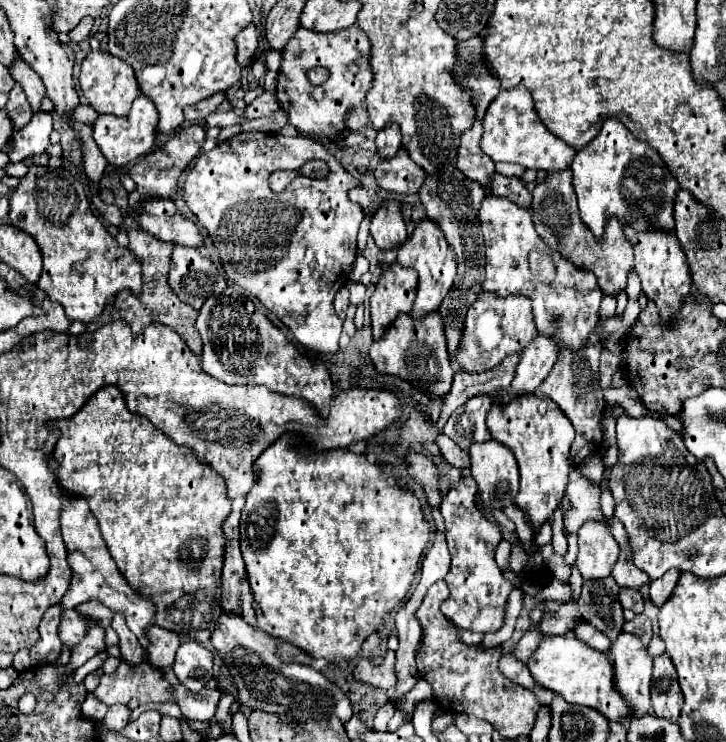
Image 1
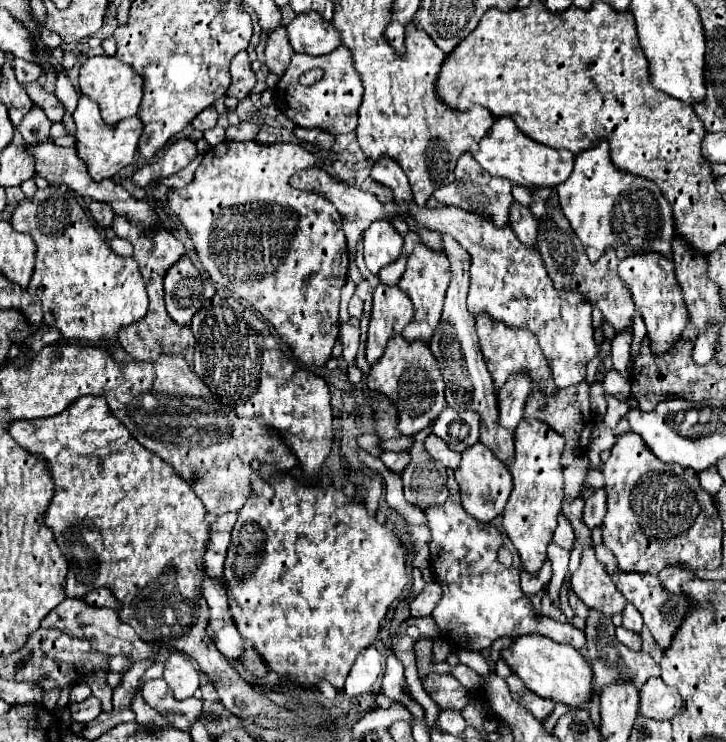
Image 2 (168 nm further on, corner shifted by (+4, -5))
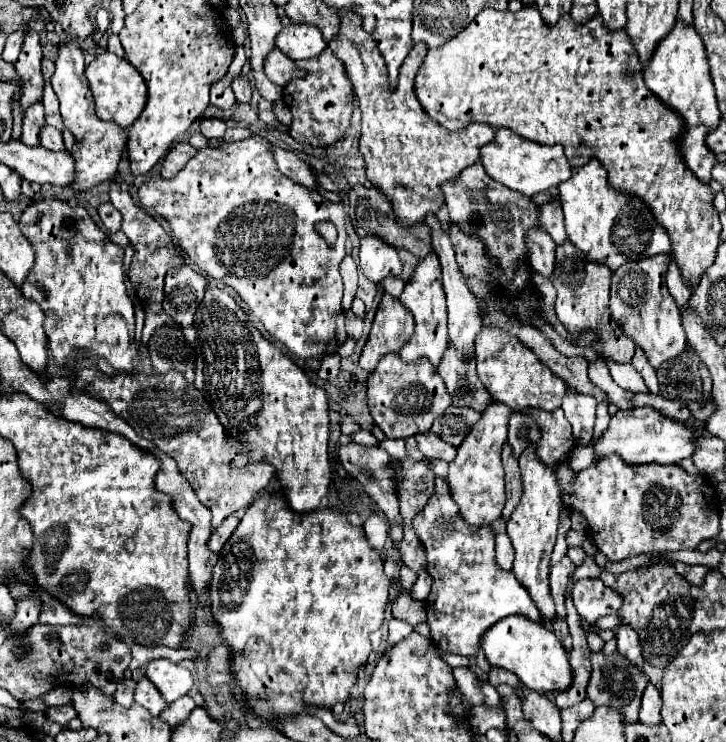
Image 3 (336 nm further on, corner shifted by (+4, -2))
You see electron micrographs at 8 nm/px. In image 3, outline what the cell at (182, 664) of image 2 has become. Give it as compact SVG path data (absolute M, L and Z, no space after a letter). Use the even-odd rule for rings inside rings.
M165 658L149 662L145 676L159 688L163 698L169 702L175 702L181 696L189 694L195 684L195 678L187 668L183 668L181 664L173 664Z

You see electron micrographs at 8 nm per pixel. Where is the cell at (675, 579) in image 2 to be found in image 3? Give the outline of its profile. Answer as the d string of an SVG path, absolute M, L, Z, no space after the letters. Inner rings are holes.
M675 562L673 564L675 572L679 572L679 576L683 576L689 584L703 584L703 576L709 572L709 568L705 566L689 566L689 564L683 564L683 562Z

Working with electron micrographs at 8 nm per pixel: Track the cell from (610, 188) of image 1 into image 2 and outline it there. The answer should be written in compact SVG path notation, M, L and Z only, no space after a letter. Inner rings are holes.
M607 141L575 155L573 173L557 187L557 195L561 211L583 243L591 263L595 263L607 249L613 249L617 259L643 253L661 253L671 257L671 239L675 229L669 201L653 181L617 171L611 163Z

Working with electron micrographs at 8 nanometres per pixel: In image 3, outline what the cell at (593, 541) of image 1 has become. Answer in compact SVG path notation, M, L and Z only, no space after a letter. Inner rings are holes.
M601 578L577 580L573 584L571 598L579 616L587 622L597 622L601 616L615 614L623 606L623 596L603 584Z

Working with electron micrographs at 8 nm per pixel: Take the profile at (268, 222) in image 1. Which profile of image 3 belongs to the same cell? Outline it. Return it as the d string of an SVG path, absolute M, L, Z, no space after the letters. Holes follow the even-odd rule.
M253 134L253 136L249 136L245 140L239 140L239 142L221 144L219 148L201 148L201 150L197 150L197 154L187 162L187 166L175 178L171 178L171 180L165 180L165 178L145 180L139 186L137 194L139 194L139 202L145 208L155 210L157 214L161 214L171 224L173 238L181 246L181 252L185 252L189 256L189 262L193 262L195 266L199 266L203 274L219 280L221 284L231 286L241 296L241 300L249 306L249 310L253 312L253 316L263 322L263 326L267 328L267 332L275 340L279 340L281 344L285 344L295 356L299 356L299 358L319 358L319 356L337 352L337 348L339 348L339 344L337 344L337 318L339 316L341 316L341 324L343 324L343 308L341 308L343 282L341 282L341 274L339 274L339 264L345 258L345 206L343 204L335 204L335 202L323 198L319 192L307 190L307 188L295 184L293 180L289 180L287 176L283 176L277 170L277 164L275 164L275 158L273 158L273 146L271 146L271 142L267 138L263 138L259 134ZM319 222L331 222L331 224L335 224L339 236L337 236L337 242L335 242L333 248L317 232L317 224Z

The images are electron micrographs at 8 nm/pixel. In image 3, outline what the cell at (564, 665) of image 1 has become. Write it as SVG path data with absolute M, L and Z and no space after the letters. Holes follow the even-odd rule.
M509 616L507 620L499 620L499 624L495 624L495 628L491 628L491 632L483 638L481 648L491 666L513 672L523 686L539 694L565 692L573 684L573 668L563 642L555 636L555 632L547 630L547 626L531 624L525 616Z

